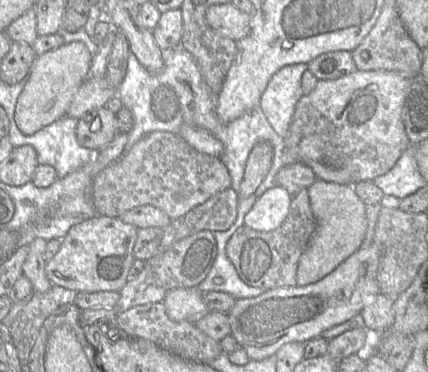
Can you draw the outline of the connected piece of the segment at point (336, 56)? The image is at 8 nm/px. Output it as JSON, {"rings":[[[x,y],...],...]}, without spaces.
{"rings":[[[331,51],[321,54],[308,64],[308,70],[318,80],[334,80],[357,70],[349,51]]]}

